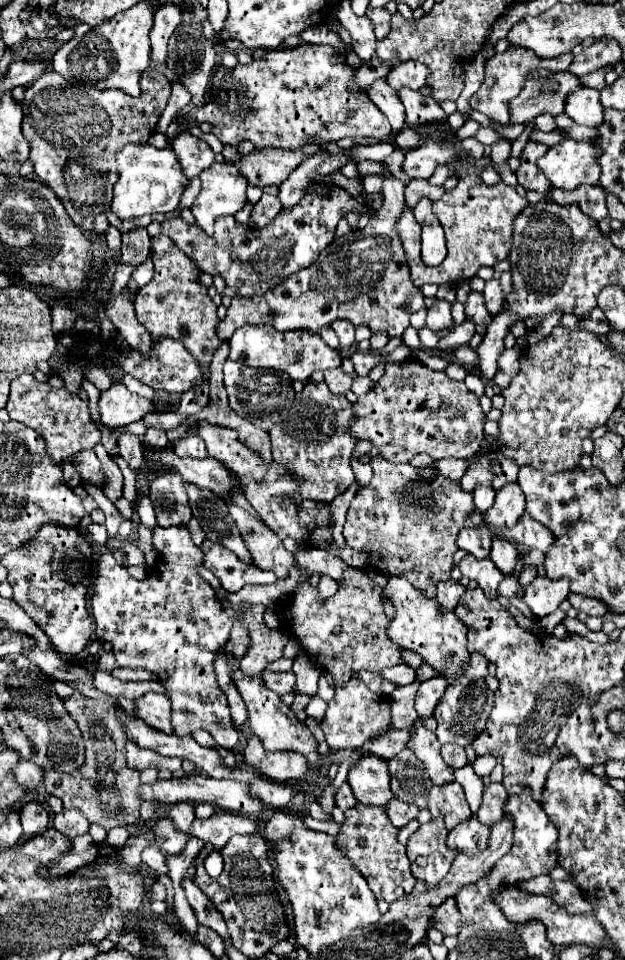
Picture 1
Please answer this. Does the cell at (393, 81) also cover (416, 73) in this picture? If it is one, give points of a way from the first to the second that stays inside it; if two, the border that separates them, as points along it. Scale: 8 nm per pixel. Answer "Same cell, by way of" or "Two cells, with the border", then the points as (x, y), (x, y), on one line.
Same cell, by way of (404, 69)

